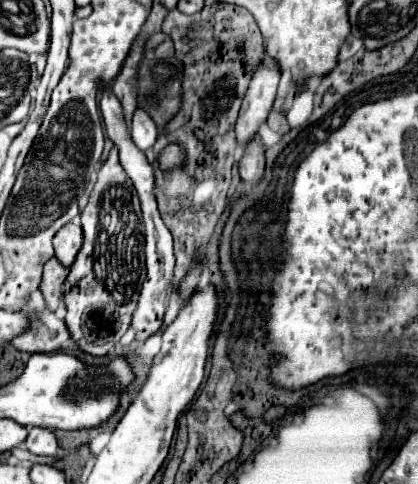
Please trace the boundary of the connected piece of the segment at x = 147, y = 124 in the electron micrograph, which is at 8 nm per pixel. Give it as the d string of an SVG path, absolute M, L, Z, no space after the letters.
M138 107L134 113L134 119L132 119L132 139L134 139L136 147L146 151L156 143L156 137L158 137L156 123L144 109Z

